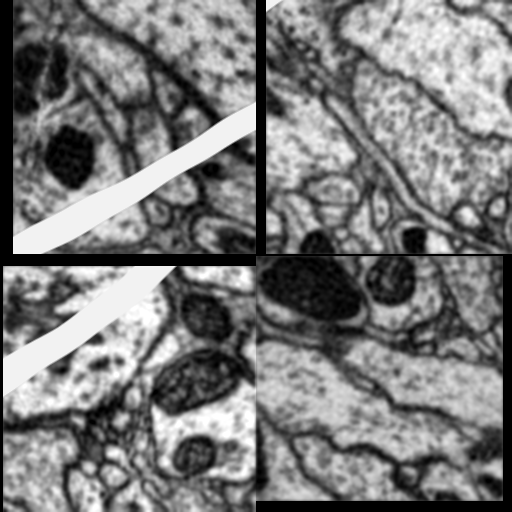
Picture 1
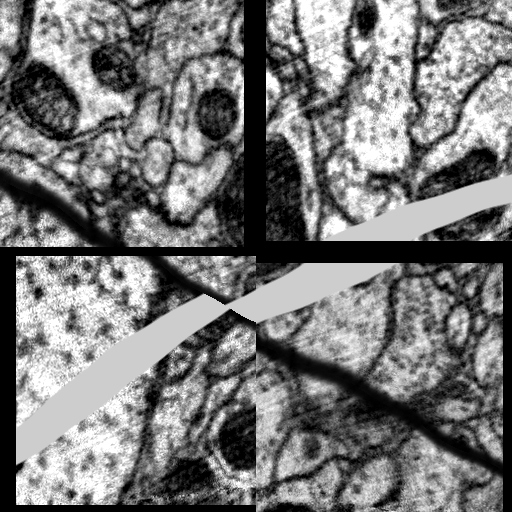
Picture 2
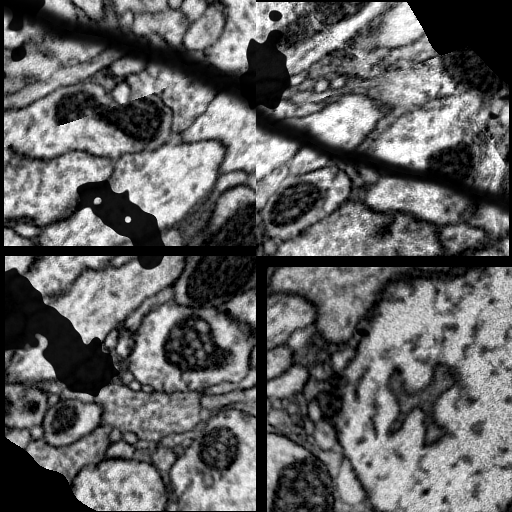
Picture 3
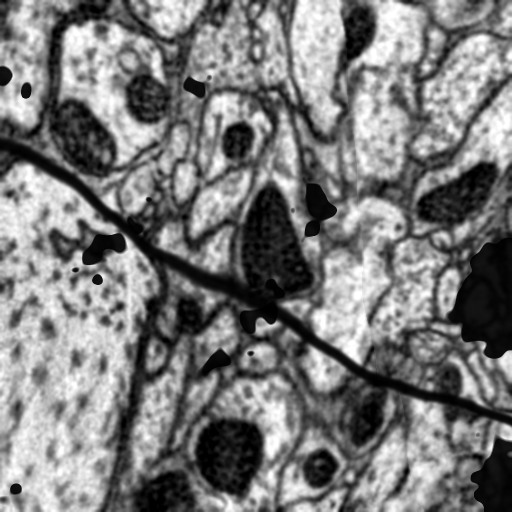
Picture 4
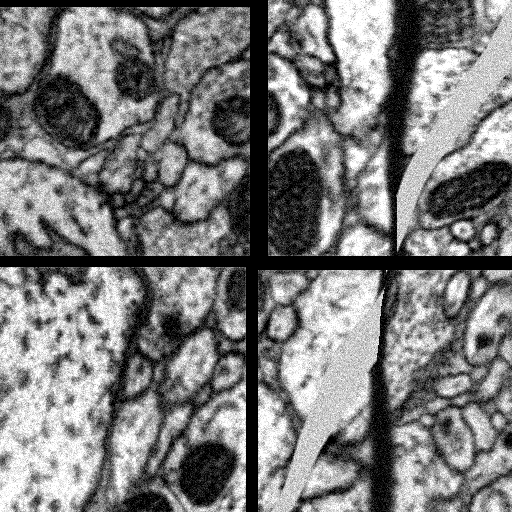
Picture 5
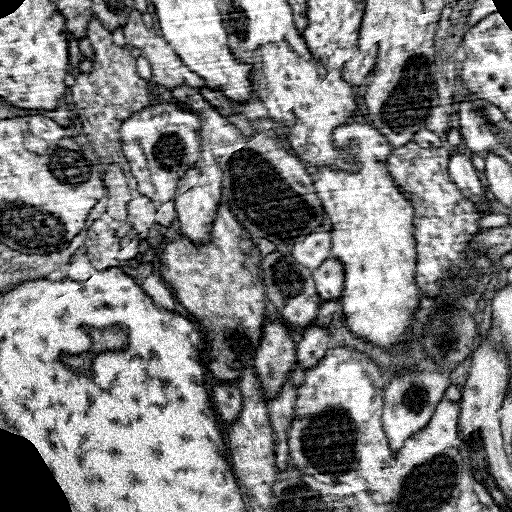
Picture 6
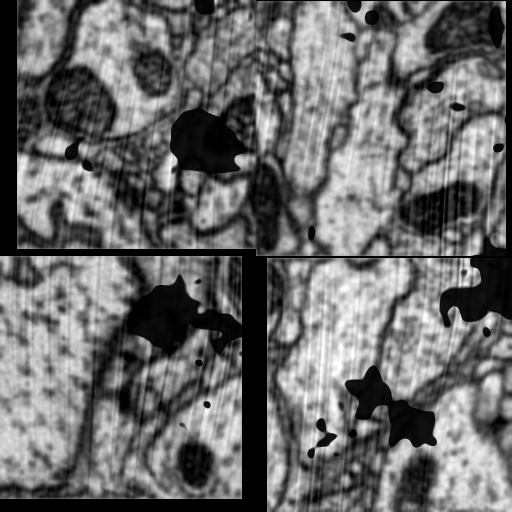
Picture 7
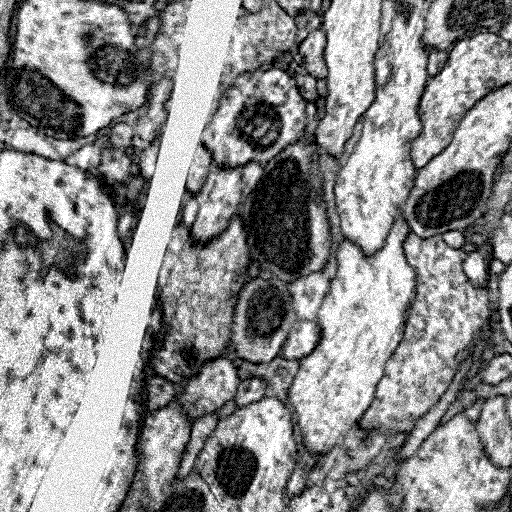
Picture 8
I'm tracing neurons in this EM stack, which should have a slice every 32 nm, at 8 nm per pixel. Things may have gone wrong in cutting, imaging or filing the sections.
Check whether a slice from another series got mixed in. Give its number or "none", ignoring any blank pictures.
none

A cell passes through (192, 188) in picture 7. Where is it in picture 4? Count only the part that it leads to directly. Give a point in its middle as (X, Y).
(187, 176)

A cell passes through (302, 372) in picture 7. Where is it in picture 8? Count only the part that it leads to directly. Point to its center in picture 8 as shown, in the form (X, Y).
(367, 313)

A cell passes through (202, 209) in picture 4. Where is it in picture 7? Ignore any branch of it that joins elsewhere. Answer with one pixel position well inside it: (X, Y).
(220, 202)

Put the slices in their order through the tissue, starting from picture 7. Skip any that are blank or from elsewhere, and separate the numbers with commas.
7, 3, 1, 8, 5, 2, 6, 4

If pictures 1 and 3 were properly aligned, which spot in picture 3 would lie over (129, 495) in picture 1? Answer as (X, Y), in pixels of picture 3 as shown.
(232, 360)

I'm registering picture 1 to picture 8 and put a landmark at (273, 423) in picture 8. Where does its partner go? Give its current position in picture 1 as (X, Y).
(123, 234)

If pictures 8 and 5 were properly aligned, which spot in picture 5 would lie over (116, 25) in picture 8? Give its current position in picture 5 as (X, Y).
(138, 38)

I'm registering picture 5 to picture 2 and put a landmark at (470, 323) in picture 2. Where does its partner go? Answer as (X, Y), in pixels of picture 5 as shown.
(467, 294)

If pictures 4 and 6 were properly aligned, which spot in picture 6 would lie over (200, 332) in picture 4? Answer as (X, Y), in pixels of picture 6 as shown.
(258, 350)

